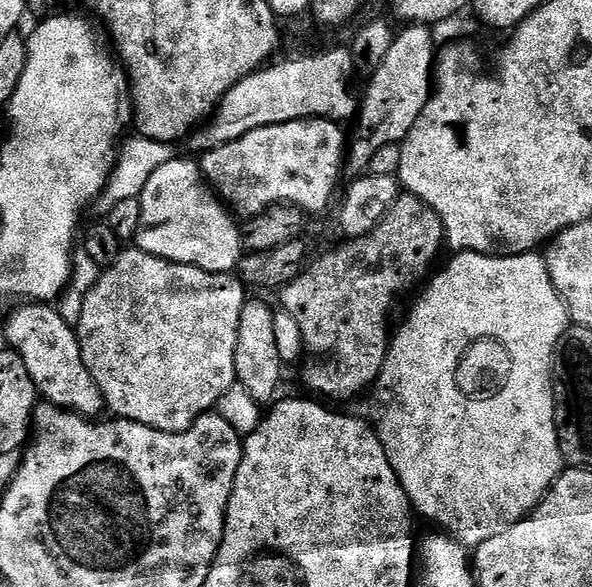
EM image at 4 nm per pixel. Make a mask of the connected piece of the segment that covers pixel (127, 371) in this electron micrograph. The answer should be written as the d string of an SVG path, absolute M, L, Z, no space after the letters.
M136 248L122 249L121 255L114 260L111 266L106 266L100 271L100 278L90 287L85 296L82 315L75 325L77 339L83 352L83 360L91 372L91 376L96 380L98 388L101 389L101 395L105 397L106 407L110 411L114 410L117 418L127 418L131 422L138 422L163 432L183 432L187 428L191 428L191 424L195 424L195 420L210 413L220 403L225 393L238 385L235 356L239 340L239 324L247 301L245 293L247 293L245 283L232 273L212 274L206 270L200 270L198 266L168 262L166 258L156 258Z

